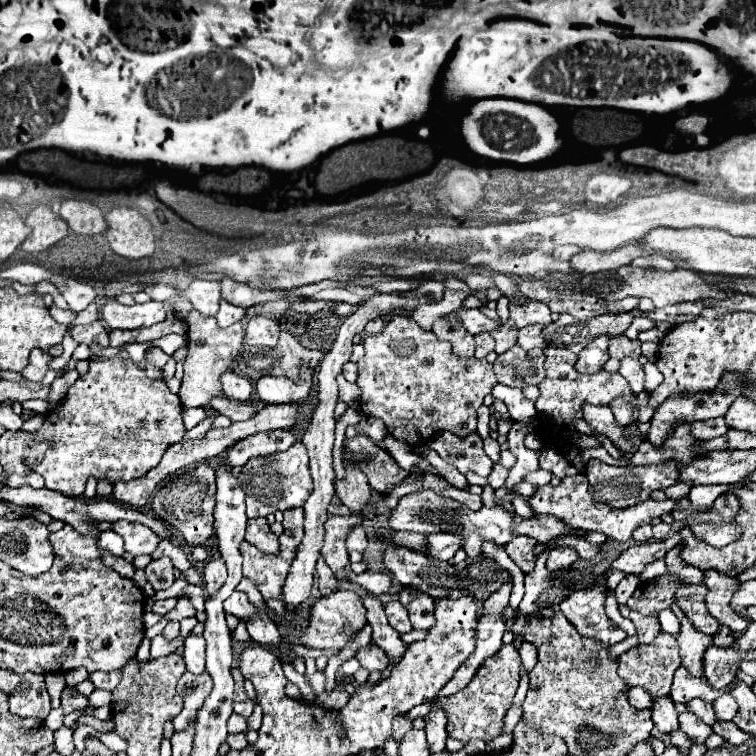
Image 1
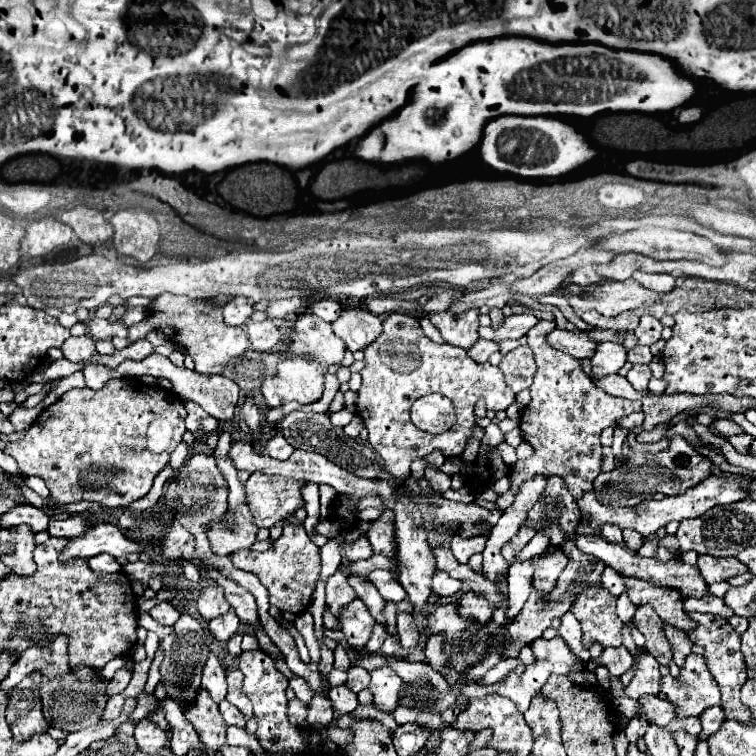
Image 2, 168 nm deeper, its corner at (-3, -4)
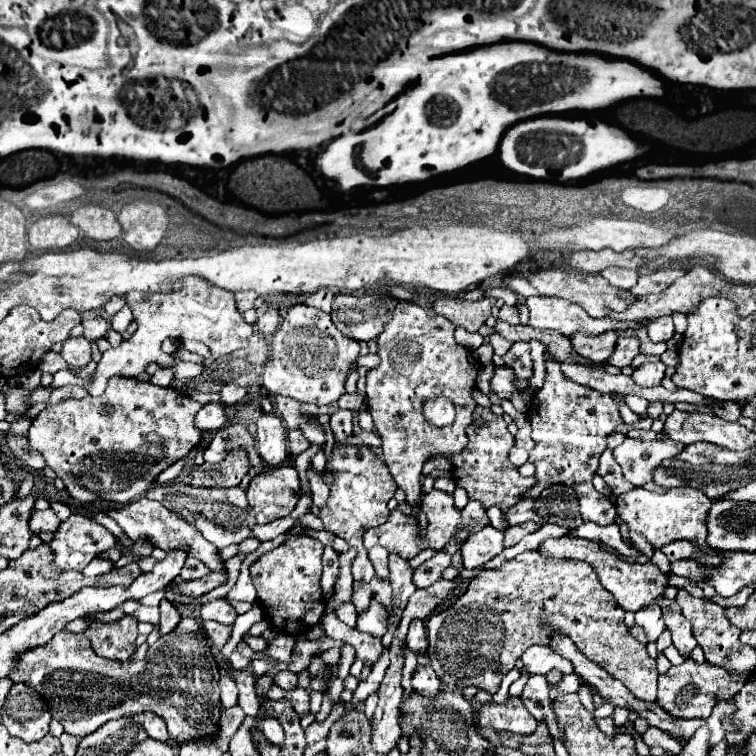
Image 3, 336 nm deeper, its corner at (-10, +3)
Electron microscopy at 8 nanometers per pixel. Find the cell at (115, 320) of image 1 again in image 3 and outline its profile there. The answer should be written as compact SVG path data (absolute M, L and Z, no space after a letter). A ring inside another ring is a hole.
M96 317L96 319L90 319L90 321L84 319L82 321L82 327L84 327L84 337L88 341L96 341L96 339L100 339L100 337L106 335L108 321L104 317Z

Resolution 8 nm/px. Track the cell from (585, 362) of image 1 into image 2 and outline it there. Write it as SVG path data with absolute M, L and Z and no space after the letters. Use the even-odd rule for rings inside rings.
M601 342L599 348L595 350L595 356L591 356L591 376L595 380L615 374L625 362L627 348L621 344L613 344L613 342Z

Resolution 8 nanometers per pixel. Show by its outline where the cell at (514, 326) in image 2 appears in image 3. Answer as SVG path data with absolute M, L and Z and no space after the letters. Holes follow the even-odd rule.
M528 297L528 309L530 309L530 325L536 329L552 329L560 335L572 339L574 333L586 333L586 335L600 335L606 331L628 331L628 329L640 329L646 327L654 319L646 321L618 321L612 317L594 319L590 317L582 307L558 299L558 297Z

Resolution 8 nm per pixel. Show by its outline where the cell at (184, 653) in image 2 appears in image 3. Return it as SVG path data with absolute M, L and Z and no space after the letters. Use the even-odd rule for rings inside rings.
M192 617L182 619L172 633L150 645L148 659L132 663L102 659L92 651L90 639L86 639L82 633L74 635L62 631L46 645L18 655L14 673L10 673L8 679L14 683L22 681L36 689L46 699L52 717L62 723L66 733L78 739L96 731L110 719L144 711L160 715L168 725L170 737L180 745L188 741L210 739L218 733L222 713L218 693L220 671L202 625Z

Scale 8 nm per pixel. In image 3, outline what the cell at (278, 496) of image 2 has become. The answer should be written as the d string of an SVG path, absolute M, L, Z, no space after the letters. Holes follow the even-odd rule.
M294 467L266 469L250 481L246 491L256 523L264 525L286 517L298 503L298 473Z

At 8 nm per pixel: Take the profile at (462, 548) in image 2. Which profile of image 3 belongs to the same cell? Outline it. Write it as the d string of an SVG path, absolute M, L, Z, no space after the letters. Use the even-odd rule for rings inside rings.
M492 525L484 527L476 535L472 535L464 545L462 545L462 561L466 569L476 569L482 567L486 561L490 561L494 555L498 555L504 545L502 545L502 533L496 531Z

